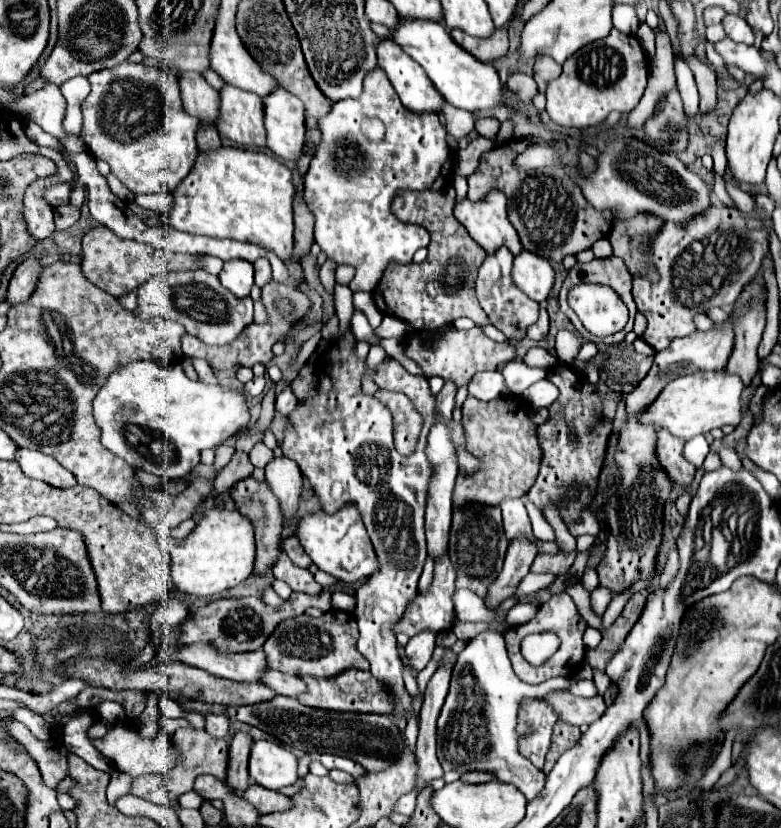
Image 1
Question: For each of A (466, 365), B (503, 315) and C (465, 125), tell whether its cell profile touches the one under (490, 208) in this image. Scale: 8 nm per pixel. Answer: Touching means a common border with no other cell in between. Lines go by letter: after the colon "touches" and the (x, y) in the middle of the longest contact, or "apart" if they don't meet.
A: apart
B: touches (505, 247)
C: apart

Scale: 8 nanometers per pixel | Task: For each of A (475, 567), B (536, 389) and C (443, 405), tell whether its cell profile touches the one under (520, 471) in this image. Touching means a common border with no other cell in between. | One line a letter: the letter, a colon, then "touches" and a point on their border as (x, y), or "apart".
A: touches (476, 502)
B: touches (525, 400)
C: touches (452, 490)

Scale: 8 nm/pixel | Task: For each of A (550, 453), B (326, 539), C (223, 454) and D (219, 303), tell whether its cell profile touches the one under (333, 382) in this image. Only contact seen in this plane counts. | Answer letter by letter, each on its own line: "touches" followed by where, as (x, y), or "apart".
A: apart
B: touches (366, 532)
C: apart
D: apart

